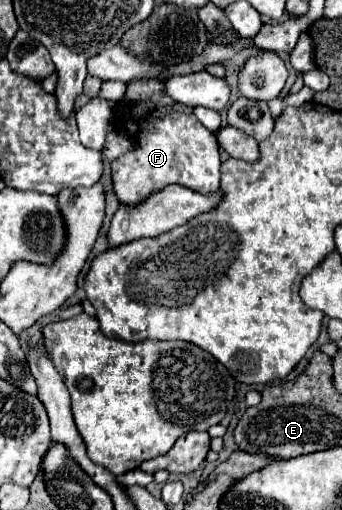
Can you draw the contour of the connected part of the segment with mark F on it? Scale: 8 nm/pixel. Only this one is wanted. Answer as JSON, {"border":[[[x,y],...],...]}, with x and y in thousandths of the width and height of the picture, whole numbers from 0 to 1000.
{"border":[[[368,210],[333,218],[333,245],[386,269],[386,292],[327,316],[333,382],[357,402],[404,402],[450,375],[503,359],[544,363],[585,378],[626,378],[643,367],[643,288],[632,265],[567,225],[497,222],[485,229],[398,229],[386,214]]]}

